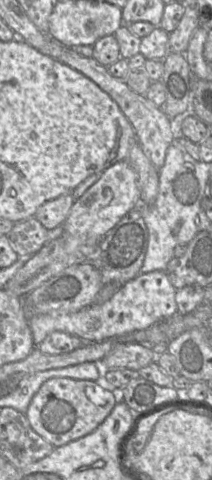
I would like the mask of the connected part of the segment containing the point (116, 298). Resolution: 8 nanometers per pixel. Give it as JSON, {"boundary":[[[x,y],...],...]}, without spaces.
{"boundary":[[[165,271],[140,273],[125,283],[108,301],[92,304],[77,312],[61,315],[36,315],[29,320],[35,346],[39,345],[50,333],[64,332],[79,337],[86,343],[102,342],[118,338],[167,319],[178,312],[176,303],[177,289],[171,284]]]}

